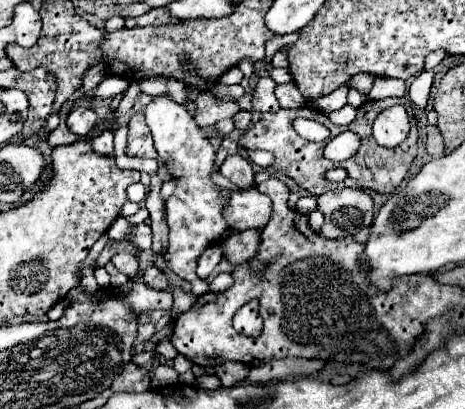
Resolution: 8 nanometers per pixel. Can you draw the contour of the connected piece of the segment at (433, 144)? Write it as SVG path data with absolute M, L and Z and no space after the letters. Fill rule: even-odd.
M427 126L427 152L435 158L439 158L443 154L441 148L441 132L437 126Z

